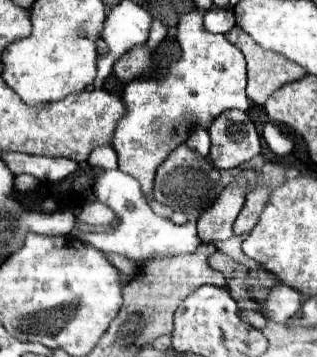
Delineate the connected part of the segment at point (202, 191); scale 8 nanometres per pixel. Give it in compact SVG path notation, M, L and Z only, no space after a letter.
M183 143L159 165L153 195L159 203L169 205L173 211L181 211L191 217L197 217L215 203L219 189L221 189L219 171L211 165L207 157L201 157L195 149Z

